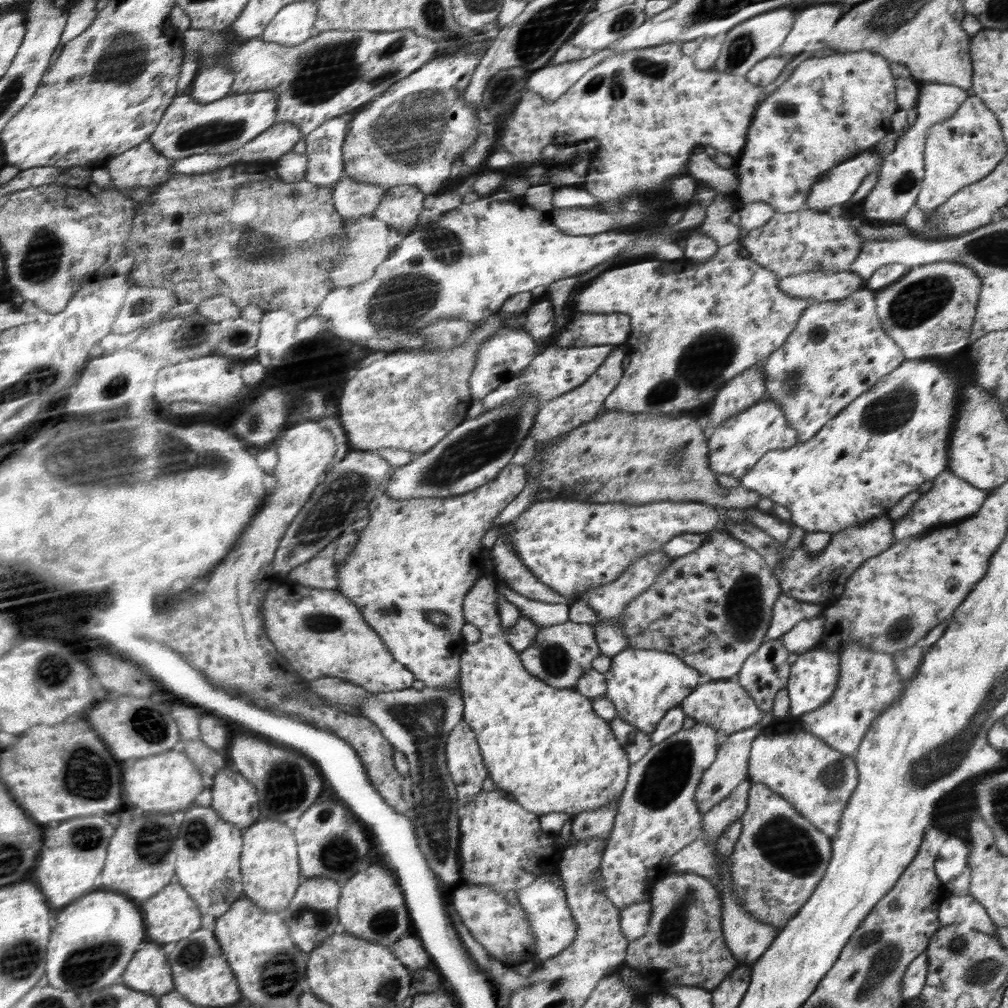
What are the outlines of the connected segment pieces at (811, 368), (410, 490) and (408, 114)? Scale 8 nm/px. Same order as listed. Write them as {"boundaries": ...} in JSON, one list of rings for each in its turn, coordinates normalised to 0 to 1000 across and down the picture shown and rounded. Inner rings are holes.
{"boundaries":[[[[857,285],[835,299],[817,299],[801,306],[780,341],[757,359],[761,370],[760,392],[780,408],[782,422],[793,428],[793,438],[802,438],[820,419],[831,414],[844,399],[867,385],[898,357],[895,345],[879,330],[872,315],[870,291]]],[[[512,394],[504,402],[480,408],[472,415],[460,416],[425,448],[392,464],[381,481],[384,491],[389,495],[438,495],[471,488],[477,481],[487,478],[496,465],[508,456],[531,422],[537,405],[532,394],[520,394],[520,397]]],[[[480,44],[476,52],[450,52],[438,54],[432,61],[425,62],[413,69],[407,76],[400,77],[383,92],[377,93],[360,108],[353,109],[346,123],[347,133],[339,143],[340,173],[347,174],[353,180],[373,182],[389,188],[395,184],[413,184],[421,192],[431,193],[435,190],[444,173],[448,161],[455,161],[460,151],[471,144],[476,131],[473,107],[460,99],[460,90],[467,83],[474,64],[480,58],[485,44]]]]}

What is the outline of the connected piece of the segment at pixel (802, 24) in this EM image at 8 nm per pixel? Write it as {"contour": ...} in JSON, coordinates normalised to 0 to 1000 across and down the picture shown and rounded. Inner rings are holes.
{"contour":[[[831,4],[804,6],[802,10],[790,16],[772,53],[776,56],[776,54],[794,54],[798,50],[808,50],[812,42],[815,44],[818,41],[833,16],[835,12]]]}

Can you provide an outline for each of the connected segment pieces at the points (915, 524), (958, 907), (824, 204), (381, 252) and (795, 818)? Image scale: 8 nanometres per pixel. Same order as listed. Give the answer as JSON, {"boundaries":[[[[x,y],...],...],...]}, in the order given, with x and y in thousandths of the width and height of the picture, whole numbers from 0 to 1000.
{"boundaries":[[[[941,466],[939,469],[932,470],[932,474],[916,488],[916,492],[908,498],[904,509],[902,509],[893,519],[888,521],[888,537],[899,537],[900,534],[923,526],[925,522],[946,521],[948,516],[958,516],[958,512],[966,511],[975,503],[984,487],[971,486],[964,482],[964,479],[957,478],[951,474],[951,471],[944,470]]],[[[942,888],[939,893],[933,898],[932,915],[934,919],[944,916],[957,916],[964,922],[976,924],[976,927],[988,927],[988,918],[982,912],[978,902],[970,897],[964,889]]],[[[862,149],[829,164],[816,179],[806,184],[805,194],[798,205],[815,211],[823,209],[825,204],[833,206],[847,194],[857,175],[871,169],[871,157]]],[[[369,213],[355,215],[342,220],[344,226],[343,247],[337,259],[329,267],[327,278],[334,286],[347,285],[363,280],[373,269],[373,265],[383,258],[389,247],[385,239],[386,224]]],[[[752,776],[744,777],[746,780],[742,786],[742,802],[736,810],[736,825],[722,850],[722,867],[725,868],[730,891],[741,900],[742,905],[773,925],[789,910],[789,906],[796,901],[817,869],[823,855],[823,830],[812,823],[777,789]]]]}

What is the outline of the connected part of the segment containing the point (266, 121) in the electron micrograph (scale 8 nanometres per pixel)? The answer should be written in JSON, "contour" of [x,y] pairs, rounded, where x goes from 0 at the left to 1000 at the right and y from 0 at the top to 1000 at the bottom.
{"contour":[[[188,83],[181,92],[175,94],[163,119],[150,136],[155,148],[165,156],[176,160],[199,153],[230,153],[242,147],[248,139],[258,135],[272,123],[276,91],[260,89],[258,91],[226,94],[218,99],[201,102],[189,96],[192,84]]]}

